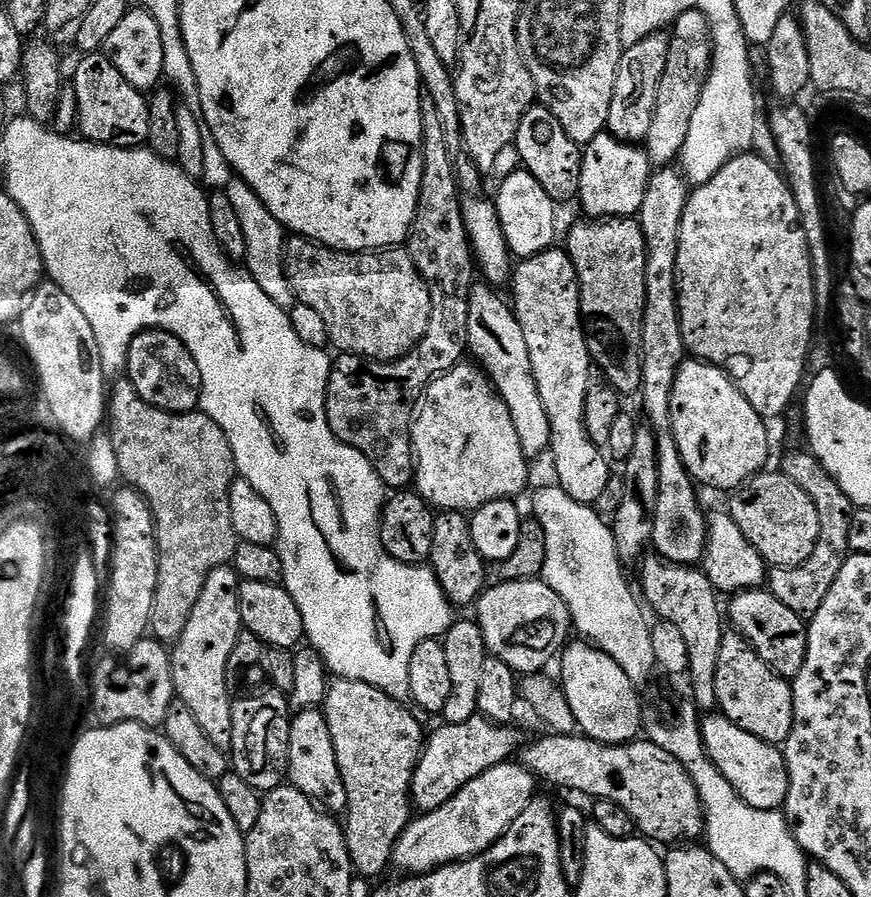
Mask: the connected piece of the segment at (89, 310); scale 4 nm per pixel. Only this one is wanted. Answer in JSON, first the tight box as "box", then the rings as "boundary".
{"box":[36,138,454,702],"boundary":[[[80,138],[80,148],[76,148],[76,156],[80,156],[80,160],[76,160],[76,184],[80,184],[80,188],[76,188],[76,196],[72,196],[72,200],[76,200],[76,204],[72,204],[72,208],[76,208],[76,212],[72,212],[72,216],[76,216],[76,220],[72,220],[72,236],[52,236],[52,241],[48,240],[48,236],[36,236],[36,241],[40,243],[47,279],[53,284],[62,286],[62,290],[72,292],[71,300],[77,304],[78,310],[82,310],[82,314],[90,322],[90,327],[94,329],[94,338],[98,342],[98,350],[105,369],[112,370],[119,364],[121,367],[122,364],[122,337],[116,330],[116,312],[132,316],[132,324],[128,324],[128,328],[132,328],[135,336],[138,334],[136,328],[141,332],[150,328],[160,328],[163,332],[177,336],[190,350],[190,354],[194,354],[194,362],[198,362],[198,370],[202,374],[199,411],[207,414],[224,431],[232,447],[239,479],[248,482],[257,494],[270,504],[274,518],[277,519],[277,538],[274,547],[282,562],[284,575],[282,583],[290,598],[294,598],[298,614],[302,614],[307,643],[320,653],[327,671],[333,677],[366,682],[370,686],[380,688],[387,696],[392,696],[401,702],[407,701],[410,654],[414,654],[418,642],[443,637],[454,623],[454,615],[452,616],[454,608],[444,595],[444,590],[431,567],[398,562],[382,546],[380,513],[386,496],[383,496],[385,493],[382,491],[378,474],[374,466],[364,457],[363,452],[343,444],[328,425],[324,400],[328,397],[328,379],[332,373],[333,357],[328,357],[327,351],[306,346],[306,342],[302,342],[302,338],[294,334],[294,326],[290,322],[288,312],[270,302],[262,286],[258,286],[258,282],[254,282],[254,278],[248,275],[243,267],[229,260],[225,252],[216,252],[216,244],[212,244],[214,232],[208,232],[210,220],[208,196],[200,189],[201,185],[197,181],[191,180],[180,169],[179,164],[164,160],[148,146],[112,148],[109,144],[94,144],[83,138]]]}

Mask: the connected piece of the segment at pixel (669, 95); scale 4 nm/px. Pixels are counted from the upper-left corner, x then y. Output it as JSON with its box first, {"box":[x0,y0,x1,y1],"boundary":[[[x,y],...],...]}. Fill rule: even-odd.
{"box":[644,11,711,168],"boundary":[[[684,11],[673,20],[669,37],[666,69],[663,70],[662,80],[658,84],[658,97],[654,106],[653,124],[644,143],[651,165],[664,168],[671,165],[680,155],[685,144],[687,131],[690,130],[690,118],[698,106],[698,98],[703,88],[703,82],[711,68],[711,60],[706,56],[706,43],[711,41],[711,28],[708,17],[700,11]],[[690,52],[704,52],[700,62],[692,60]],[[694,64],[696,64],[696,78],[694,78]],[[702,72],[703,74],[700,74]]]}

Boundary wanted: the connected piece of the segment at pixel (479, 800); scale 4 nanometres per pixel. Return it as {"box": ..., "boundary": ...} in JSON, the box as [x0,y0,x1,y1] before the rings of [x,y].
{"box":[391,761,535,874],"boundary":[[[513,761],[496,765],[454,793],[446,804],[433,812],[411,819],[392,851],[391,867],[401,868],[404,874],[427,874],[446,864],[456,864],[484,852],[505,835],[518,815],[535,797],[535,773]]]}

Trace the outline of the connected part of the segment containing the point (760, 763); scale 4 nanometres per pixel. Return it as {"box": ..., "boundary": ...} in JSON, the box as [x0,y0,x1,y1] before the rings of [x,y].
{"box":[708,716,788,810],"boundary":[[[723,716],[716,720],[716,748],[708,755],[714,762],[716,769],[730,782],[732,789],[740,795],[750,806],[758,810],[776,810],[783,805],[784,796],[788,792],[786,773],[784,771],[784,754],[777,745],[768,744],[765,740],[755,740],[750,734],[746,734],[730,718]]]}

